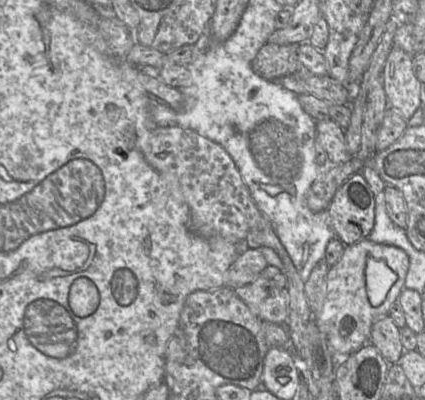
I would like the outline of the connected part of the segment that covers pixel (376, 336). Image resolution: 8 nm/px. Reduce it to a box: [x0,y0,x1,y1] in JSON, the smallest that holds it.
[370,315,404,364]

